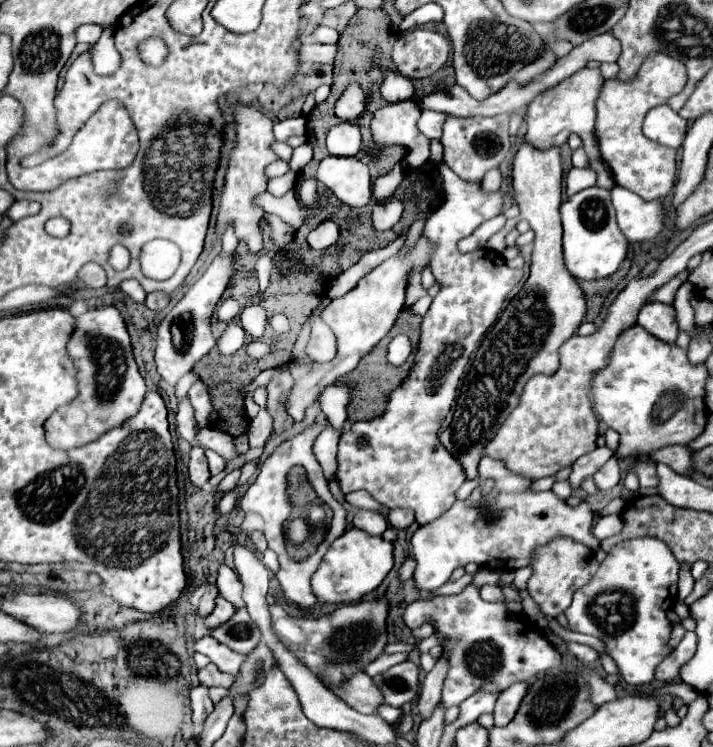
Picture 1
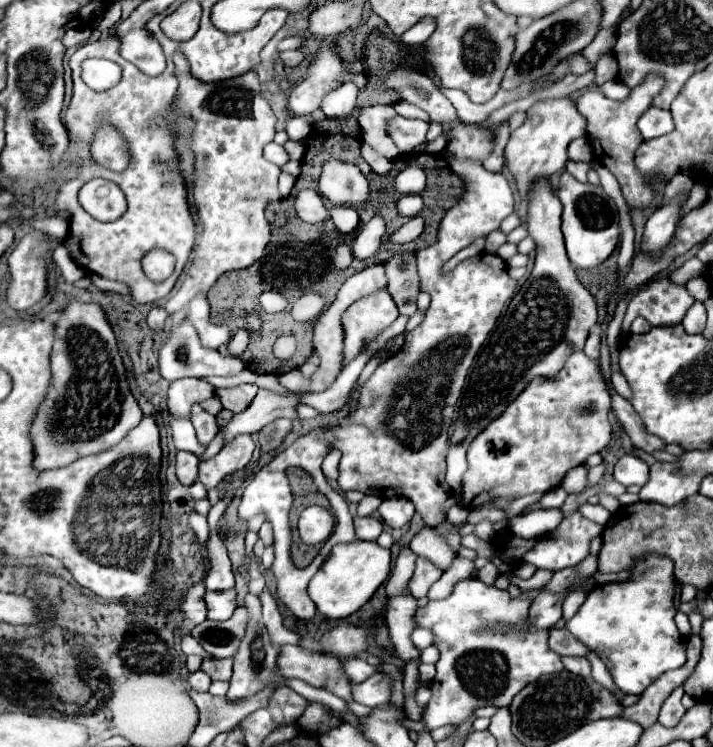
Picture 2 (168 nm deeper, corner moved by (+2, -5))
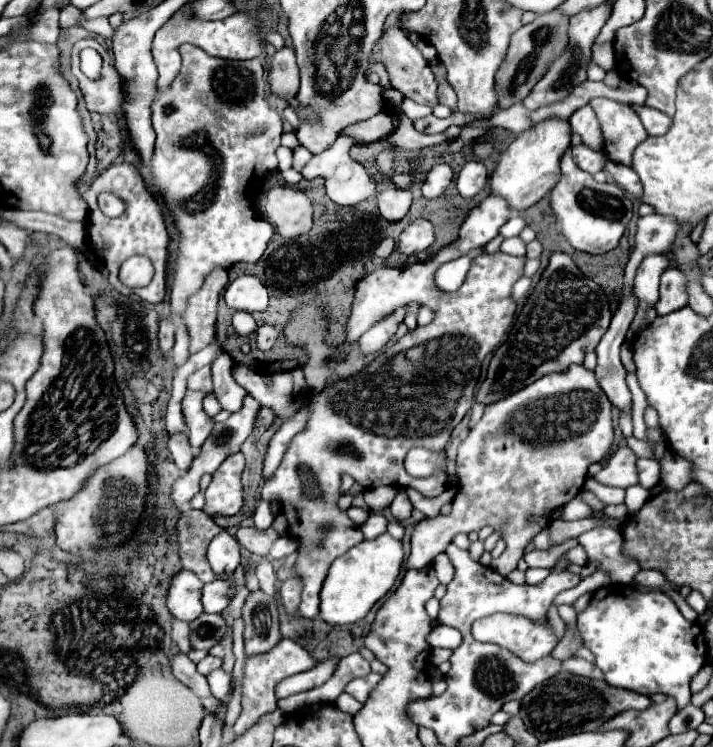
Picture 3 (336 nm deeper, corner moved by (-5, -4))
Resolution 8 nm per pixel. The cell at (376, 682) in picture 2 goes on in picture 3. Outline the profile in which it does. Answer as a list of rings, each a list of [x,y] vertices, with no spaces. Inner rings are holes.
[[[370,672],[366,678],[358,678],[358,680],[352,680],[348,686],[346,686],[346,692],[348,694],[352,694],[358,702],[366,702],[368,700],[368,696],[370,696],[370,692],[378,686],[378,682],[382,680],[382,676],[380,674],[376,674],[376,672]]]

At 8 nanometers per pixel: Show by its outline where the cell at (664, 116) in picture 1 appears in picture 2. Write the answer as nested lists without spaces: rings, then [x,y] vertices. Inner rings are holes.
[[[649,107],[641,119],[637,121],[637,127],[643,135],[643,139],[653,139],[653,137],[661,137],[667,135],[675,129],[673,119],[671,119],[671,111],[667,109],[659,109],[659,107]]]

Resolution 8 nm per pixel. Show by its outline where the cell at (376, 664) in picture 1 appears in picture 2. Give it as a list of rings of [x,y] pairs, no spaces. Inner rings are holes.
[[[349,657],[349,659],[343,659],[341,663],[343,663],[343,673],[347,679],[351,679],[351,683],[361,683],[373,673],[377,673],[377,667],[369,665],[363,657]]]

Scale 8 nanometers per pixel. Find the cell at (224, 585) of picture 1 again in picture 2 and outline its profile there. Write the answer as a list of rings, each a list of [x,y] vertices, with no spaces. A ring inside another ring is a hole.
[[[221,499],[215,507],[211,507],[207,519],[209,519],[209,539],[207,539],[207,557],[209,557],[209,571],[205,577],[205,589],[209,591],[221,591],[235,585],[231,561],[225,549],[225,541],[219,535],[219,519],[227,509],[227,503],[231,499]]]

